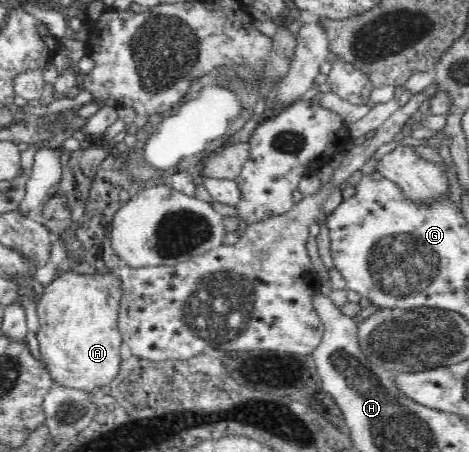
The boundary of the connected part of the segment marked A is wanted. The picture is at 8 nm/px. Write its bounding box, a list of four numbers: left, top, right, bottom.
[36,270,123,393]

